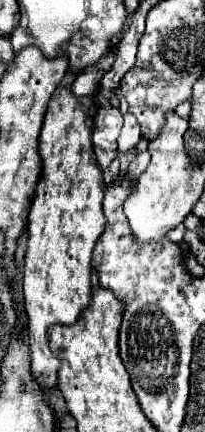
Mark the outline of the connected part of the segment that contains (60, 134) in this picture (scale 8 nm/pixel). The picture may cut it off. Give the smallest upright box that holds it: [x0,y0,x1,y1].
[23,87,105,391]

